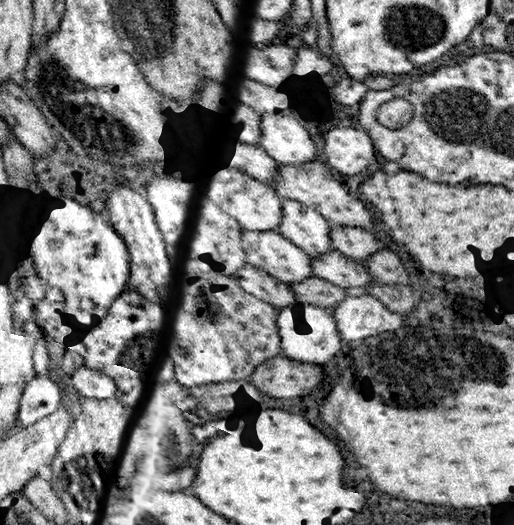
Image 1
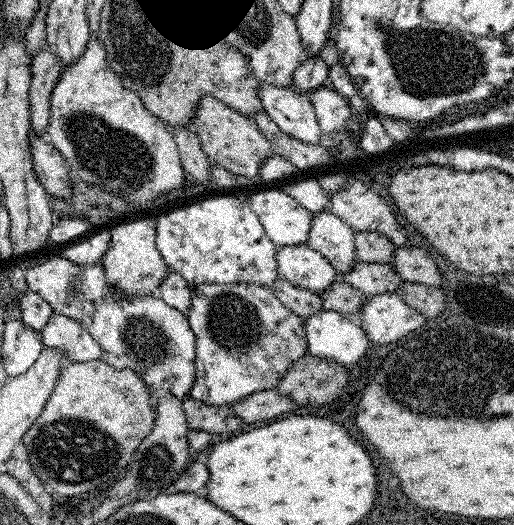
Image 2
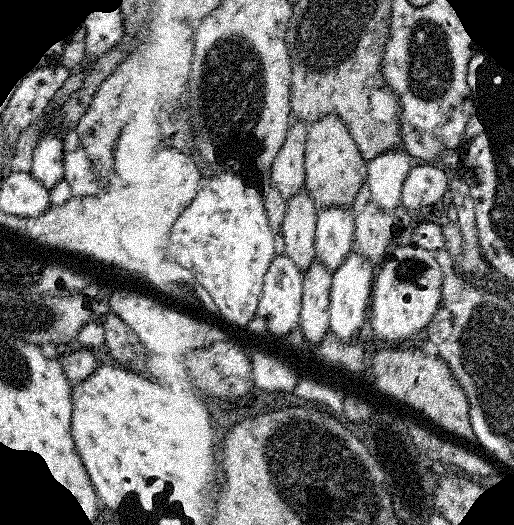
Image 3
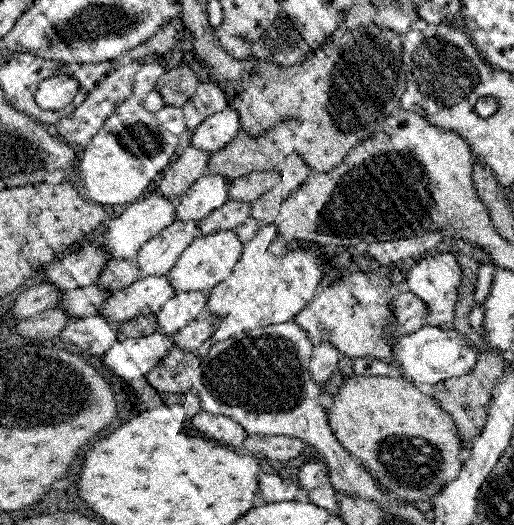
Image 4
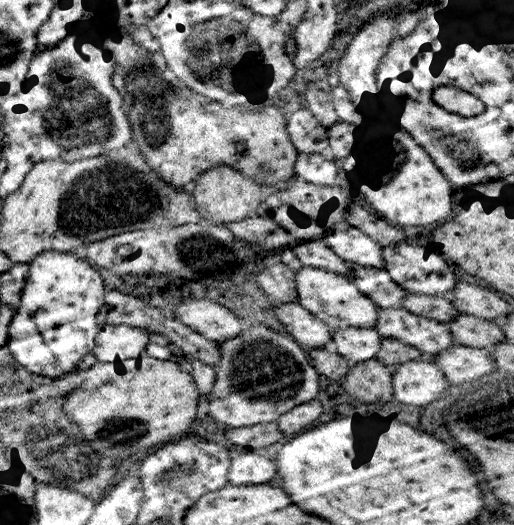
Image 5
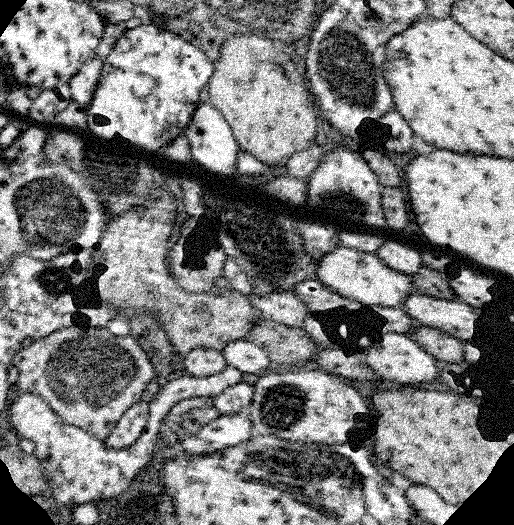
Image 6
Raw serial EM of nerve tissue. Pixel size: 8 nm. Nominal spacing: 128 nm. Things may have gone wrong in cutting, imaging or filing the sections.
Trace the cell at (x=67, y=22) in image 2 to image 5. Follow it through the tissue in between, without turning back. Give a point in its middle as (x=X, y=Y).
(x=67, y=110)

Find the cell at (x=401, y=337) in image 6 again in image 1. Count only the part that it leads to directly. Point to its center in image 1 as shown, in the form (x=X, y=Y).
(x=283, y=140)

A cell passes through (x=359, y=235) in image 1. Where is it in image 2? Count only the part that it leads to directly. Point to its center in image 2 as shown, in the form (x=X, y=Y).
(x=370, y=247)

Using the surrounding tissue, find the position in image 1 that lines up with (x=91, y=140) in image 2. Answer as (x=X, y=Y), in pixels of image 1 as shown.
(x=90, y=127)

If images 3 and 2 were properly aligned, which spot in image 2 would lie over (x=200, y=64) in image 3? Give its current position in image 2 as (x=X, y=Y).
(x=81, y=178)

